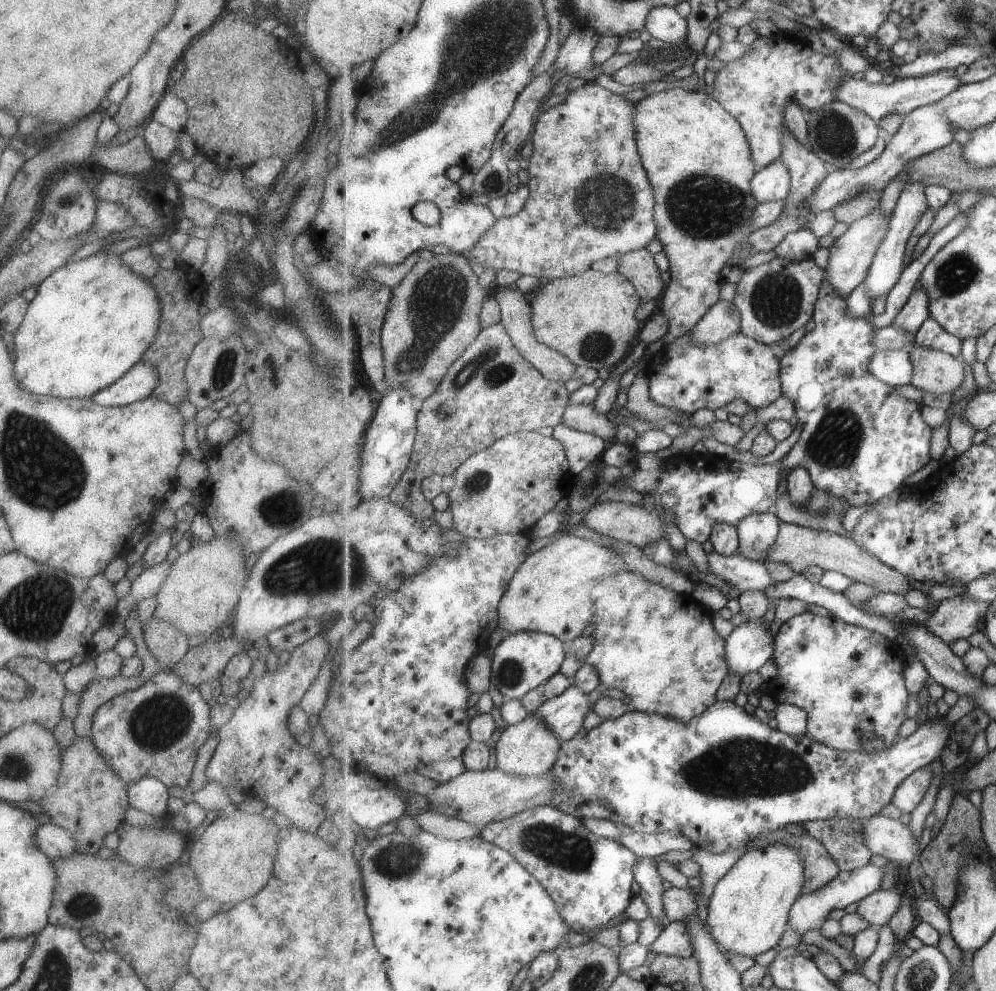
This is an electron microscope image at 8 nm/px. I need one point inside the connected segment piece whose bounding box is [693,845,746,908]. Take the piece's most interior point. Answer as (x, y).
(716, 866)

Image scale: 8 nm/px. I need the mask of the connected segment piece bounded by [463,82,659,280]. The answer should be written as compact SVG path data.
M595 82L572 92L564 103L556 105L546 112L542 112L537 119L533 140L528 148L531 159L529 166L531 195L526 208L510 218L498 219L498 222L483 236L483 239L470 251L463 255L467 256L471 264L480 263L484 268L496 268L498 272L504 269L513 270L524 275L538 276L538 278L563 279L582 274L586 270L593 268L594 263L601 262L602 259L617 258L620 260L629 252L646 248L654 238L659 235L659 224L657 221L657 191L650 178L649 169L646 168L645 161L638 144L637 115L638 103L628 100L623 94L616 94L604 86Z

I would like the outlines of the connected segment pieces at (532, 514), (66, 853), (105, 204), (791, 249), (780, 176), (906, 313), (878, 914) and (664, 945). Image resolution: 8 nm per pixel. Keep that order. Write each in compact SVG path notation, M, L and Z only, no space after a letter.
M538 431L519 432L499 440L494 446L467 460L454 472L453 478L455 485L450 491L450 507L454 514L455 529L464 533L468 539L489 539L508 533L529 534L562 498L570 496L576 484L576 474L570 468L570 460L566 456L566 445Z
M52 822L37 830L37 843L51 859L71 857L78 853L77 844L70 832Z
M97 201L94 228L100 235L122 232L135 226L135 218L119 202Z
M811 229L790 233L774 251L778 257L789 261L803 261L815 256L820 248L822 237Z
M779 159L766 168L762 168L753 178L753 193L761 203L787 201L791 193L792 181L788 163Z
M918 282L909 301L899 312L892 325L916 335L930 317L932 317L930 295L925 291L923 284Z
M880 889L858 904L855 910L862 913L873 926L884 926L896 916L896 912L900 913L904 899L898 892Z
M682 921L670 922L663 935L651 946L652 960L658 955L672 955L682 958L695 956L694 941L689 926Z

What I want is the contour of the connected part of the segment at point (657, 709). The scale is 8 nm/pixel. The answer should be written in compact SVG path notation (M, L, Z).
M624 572L620 574L620 582L622 582L622 594L626 594L626 598L622 598L618 594L618 598L606 598L606 600L598 600L598 616L594 617L594 622L598 624L598 632L596 632L597 643L595 649L584 658L584 663L598 667L601 672L601 679L608 688L617 688L623 691L632 699L630 708L632 711L644 711L647 713L658 713L665 717L666 715L680 719L685 723L689 723L697 716L704 715L709 708L719 701L718 693L722 683L731 673L730 661L727 655L727 638L717 629L714 622L714 611L709 609L705 604L696 600L695 595L683 595L674 589L666 588L664 585L649 581L643 574L634 574L634 572Z

